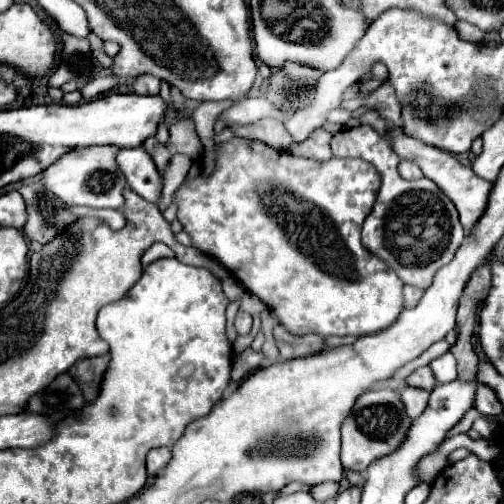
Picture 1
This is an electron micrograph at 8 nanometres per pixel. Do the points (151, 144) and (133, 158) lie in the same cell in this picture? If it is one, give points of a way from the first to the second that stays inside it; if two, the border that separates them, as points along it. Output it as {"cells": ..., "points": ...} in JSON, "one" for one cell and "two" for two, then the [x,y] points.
{"cells":"two","points":[[142,146],[156,164],[156,169],[162,179]]}

